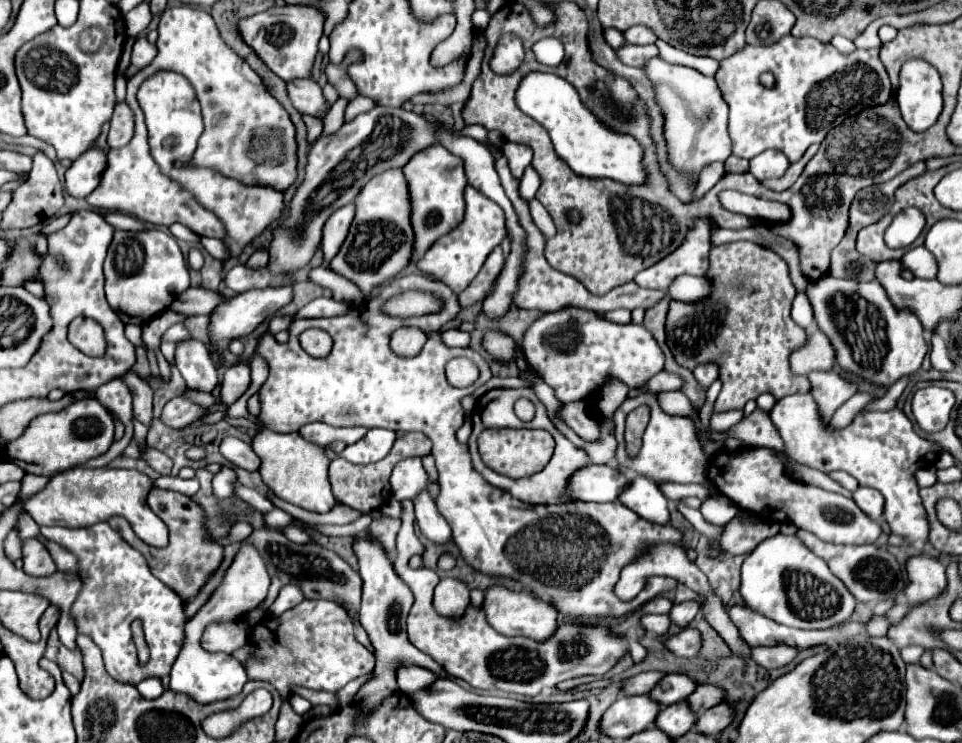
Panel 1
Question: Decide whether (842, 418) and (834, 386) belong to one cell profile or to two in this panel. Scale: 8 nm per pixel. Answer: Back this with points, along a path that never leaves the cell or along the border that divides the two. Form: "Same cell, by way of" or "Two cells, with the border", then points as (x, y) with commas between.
Two cells, with the border (828, 425), (833, 414), (851, 396), (858, 392)

